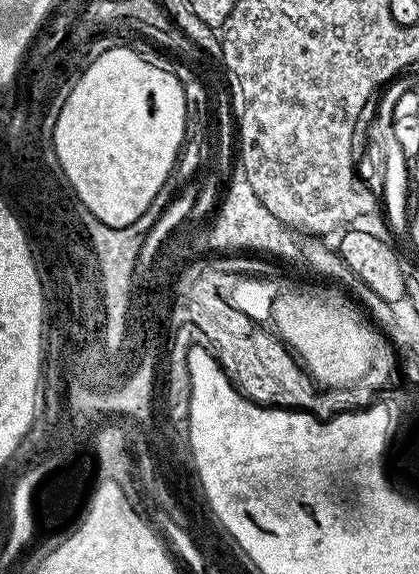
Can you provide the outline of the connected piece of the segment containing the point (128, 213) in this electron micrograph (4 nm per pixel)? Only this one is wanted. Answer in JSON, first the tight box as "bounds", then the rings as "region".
{"bounds":[54,47,187,227],"region":[[[115,47],[102,53],[102,57],[98,57],[98,61],[94,61],[90,69],[86,69],[86,73],[82,73],[78,85],[74,85],[70,97],[66,97],[66,105],[62,105],[62,113],[58,113],[58,121],[54,125],[54,149],[60,162],[60,168],[64,170],[64,175],[69,179],[69,184],[80,199],[80,203],[95,217],[98,217],[98,221],[104,222],[108,227],[130,227],[142,217],[142,213],[149,208],[154,197],[162,189],[163,183],[170,177],[180,155],[181,147],[185,144],[186,125],[187,107],[182,80],[166,73],[166,69],[158,69],[158,65],[150,65],[150,61],[146,61],[138,53],[131,51],[129,47]]]}

